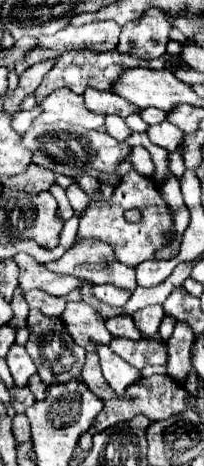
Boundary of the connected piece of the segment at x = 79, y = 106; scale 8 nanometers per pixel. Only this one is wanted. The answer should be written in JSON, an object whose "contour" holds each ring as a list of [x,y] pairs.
{"contour":[[[57,89],[45,101],[39,103],[43,109],[41,117],[38,117],[34,124],[42,125],[47,132],[57,131],[57,124],[75,123],[85,129],[103,129],[105,127],[105,115],[97,115],[85,109],[83,97],[69,91],[69,89]]]}

